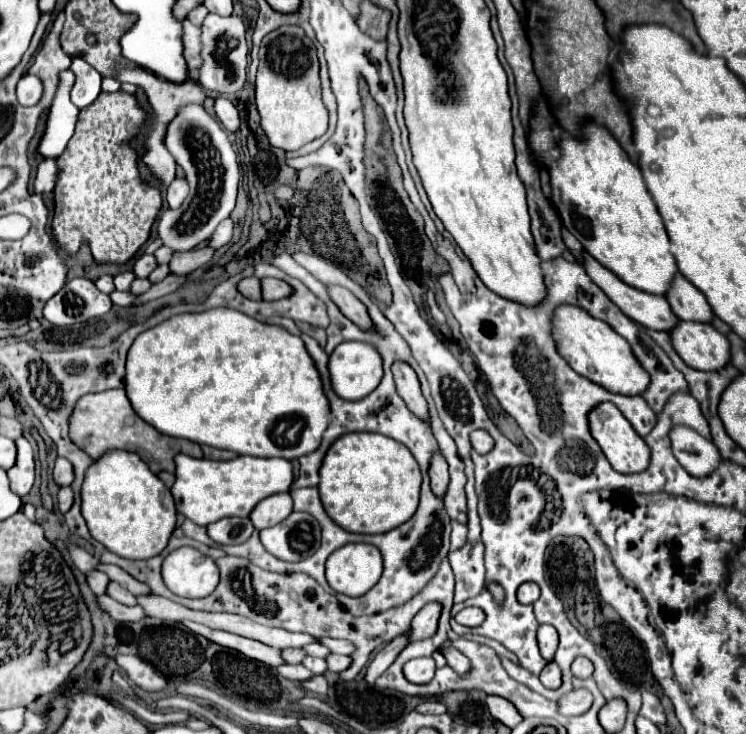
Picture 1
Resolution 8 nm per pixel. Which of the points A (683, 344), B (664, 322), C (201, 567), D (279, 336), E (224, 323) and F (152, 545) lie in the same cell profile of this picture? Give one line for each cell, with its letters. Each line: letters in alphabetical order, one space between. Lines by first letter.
A
B
C
D E
F

